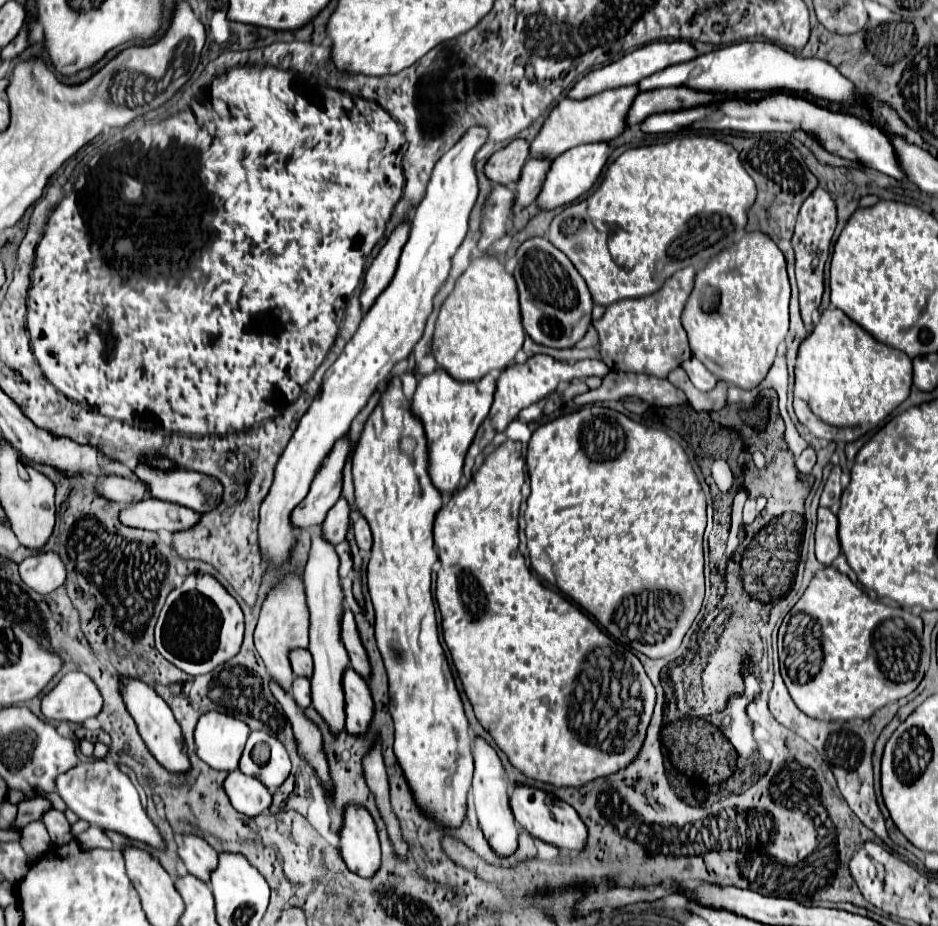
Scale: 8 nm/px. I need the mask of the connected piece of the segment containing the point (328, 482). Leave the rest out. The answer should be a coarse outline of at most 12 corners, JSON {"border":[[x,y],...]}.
{"border":[[350,438],[334,444],[308,496],[292,510],[302,530],[324,522],[340,498]]}

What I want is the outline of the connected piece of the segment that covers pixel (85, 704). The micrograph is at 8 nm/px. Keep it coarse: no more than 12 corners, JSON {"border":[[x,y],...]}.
{"border":[[84,672],[66,674],[42,700],[50,720],[98,716],[102,694]]}

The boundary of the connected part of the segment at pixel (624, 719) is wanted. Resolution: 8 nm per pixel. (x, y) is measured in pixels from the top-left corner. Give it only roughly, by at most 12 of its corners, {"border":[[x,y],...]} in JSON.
{"border":[[522,444],[434,522],[482,728],[580,788],[638,758],[656,688],[518,550]]}

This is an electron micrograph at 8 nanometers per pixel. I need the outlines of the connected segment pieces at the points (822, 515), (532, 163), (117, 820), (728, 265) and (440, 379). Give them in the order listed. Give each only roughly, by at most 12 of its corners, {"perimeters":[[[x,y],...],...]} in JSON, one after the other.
{"perimeters":[[[818,508],[816,558],[830,566],[840,554],[838,520]],[[528,158],[516,182],[516,206],[538,198],[552,158]],[[106,760],[58,776],[82,820],[166,850],[130,778]],[[748,232],[696,272],[682,326],[758,386],[788,332],[782,250]],[[418,380],[410,410],[440,494],[458,490],[496,380]]]}

